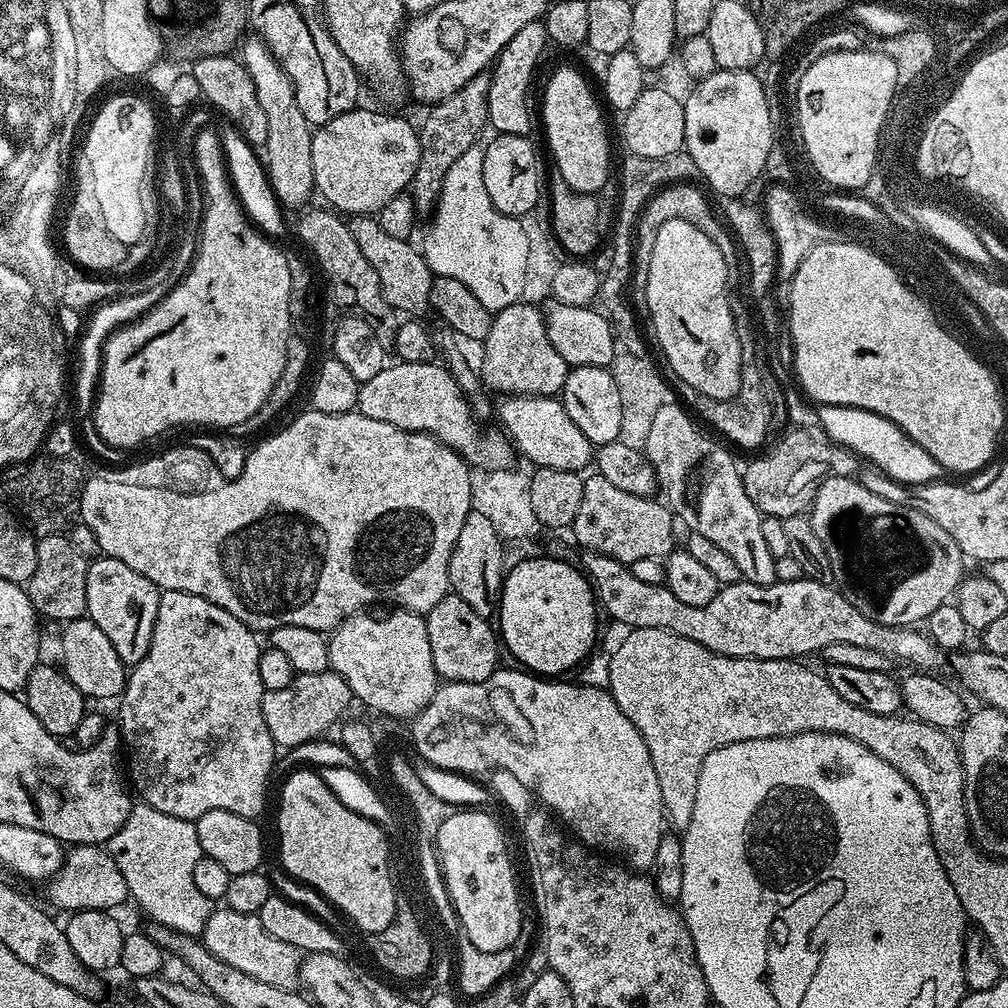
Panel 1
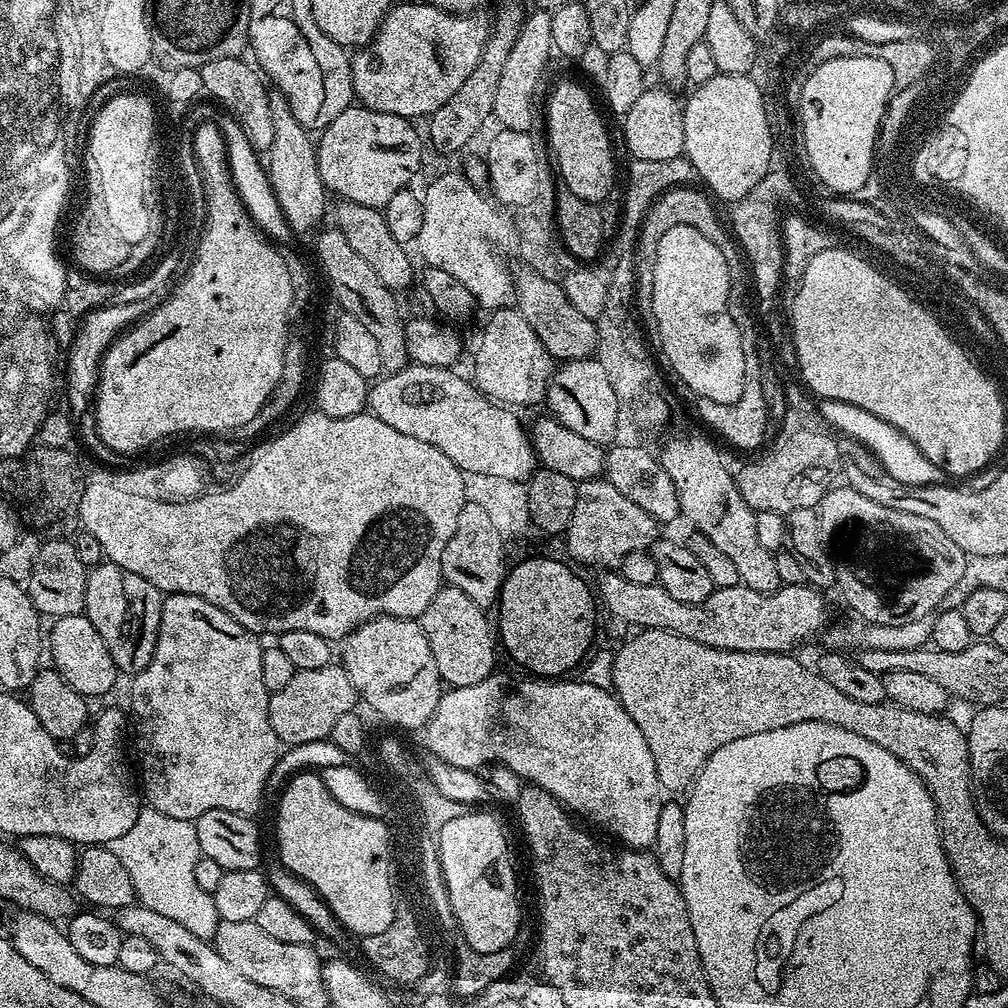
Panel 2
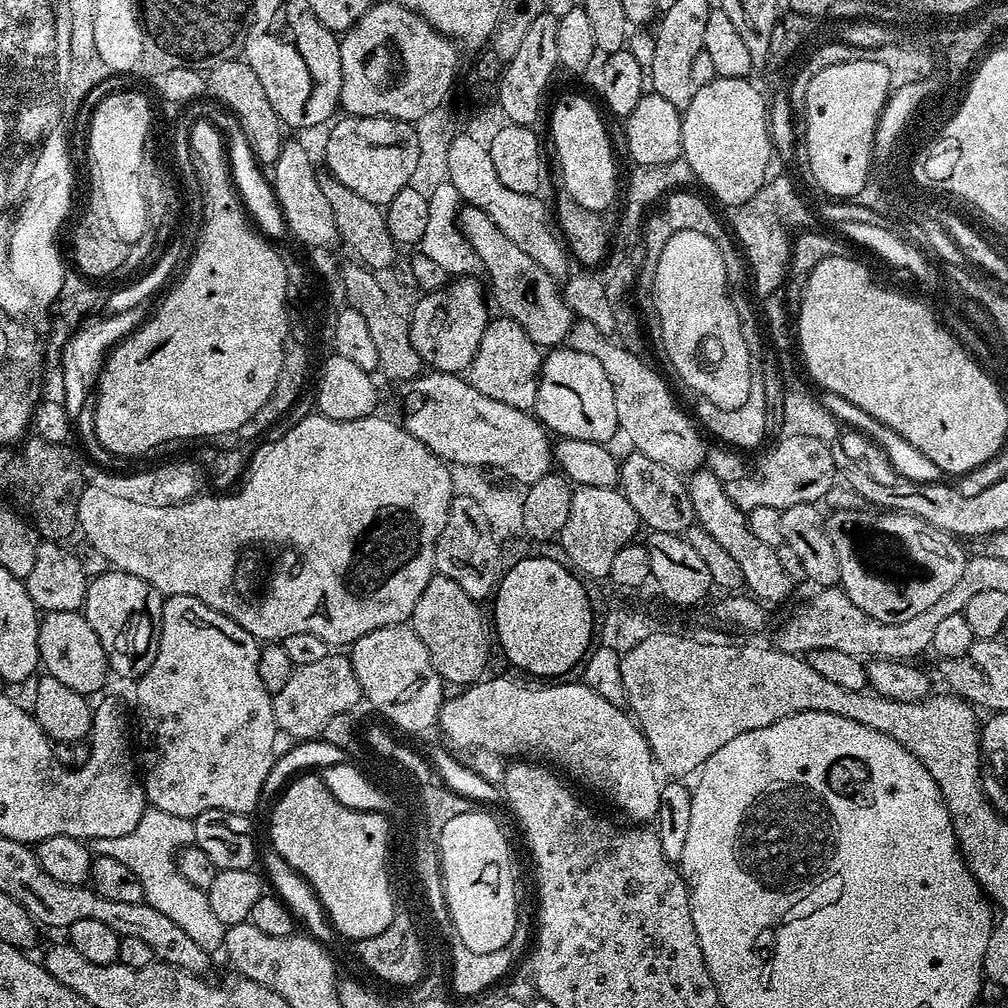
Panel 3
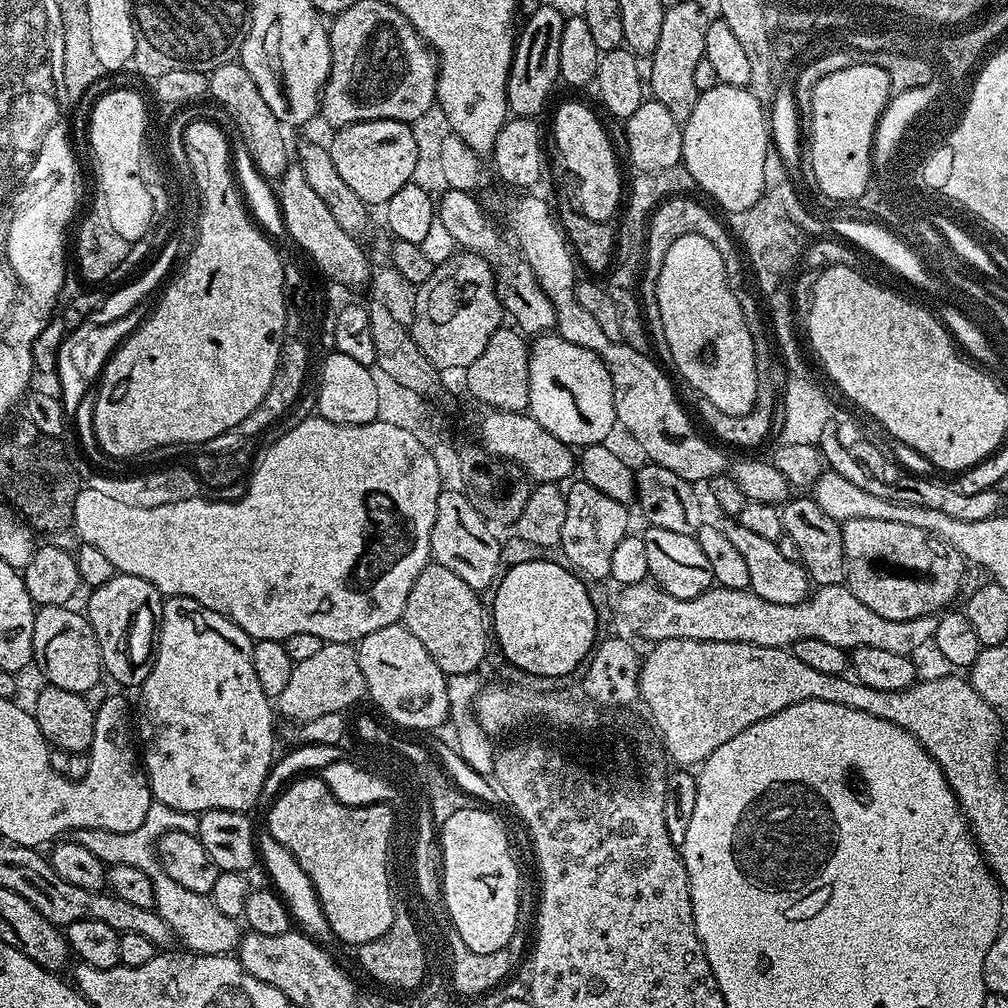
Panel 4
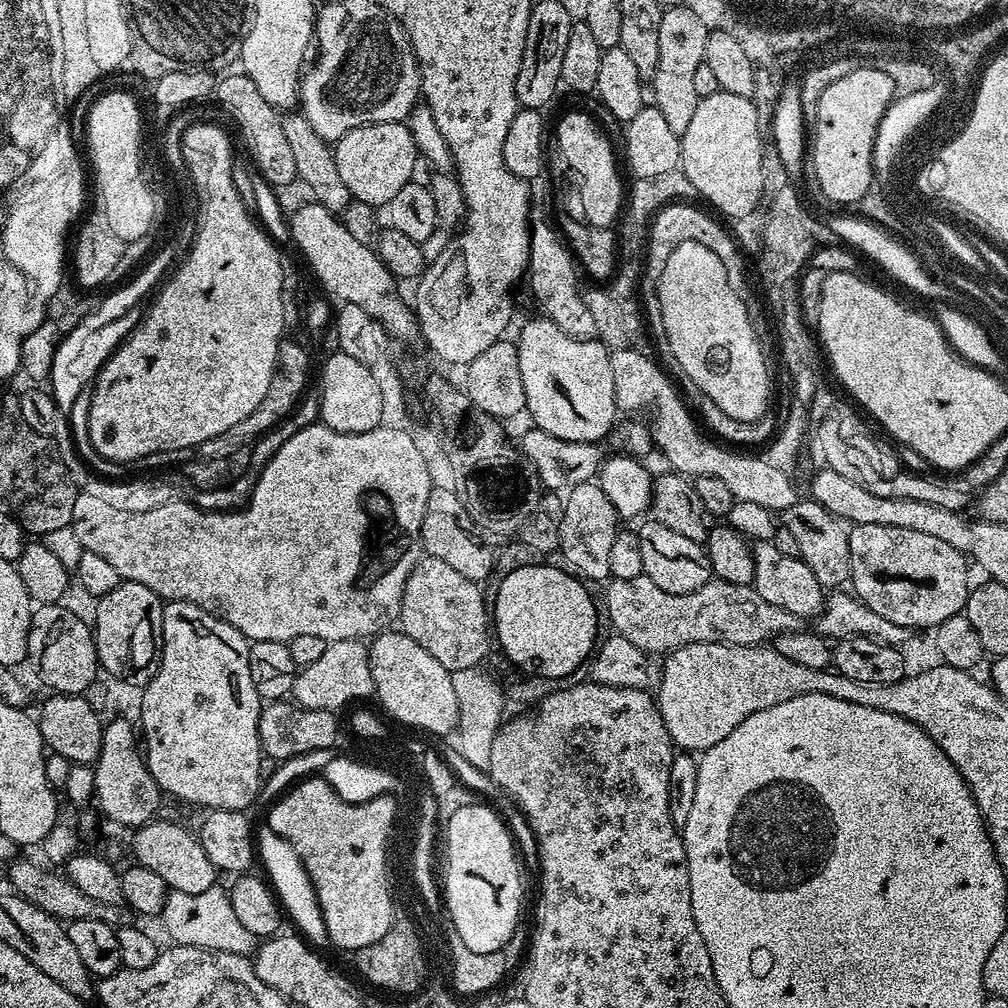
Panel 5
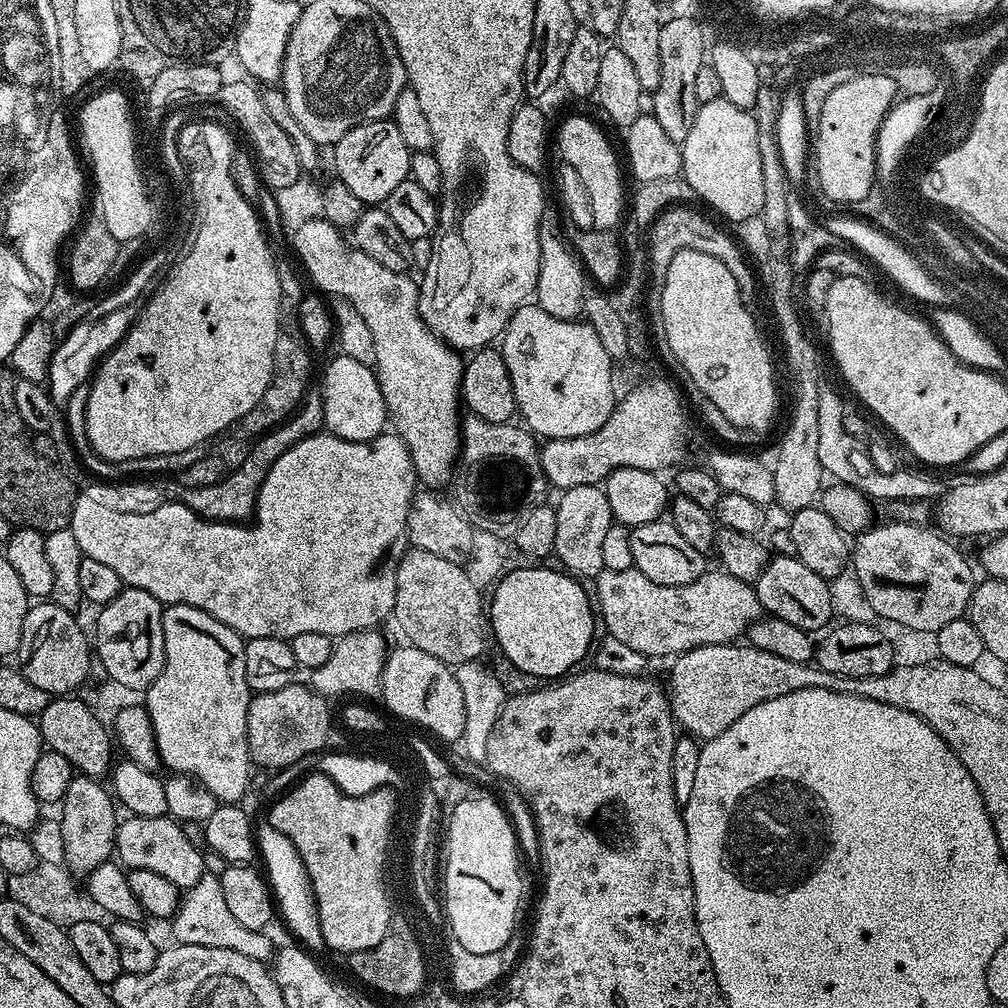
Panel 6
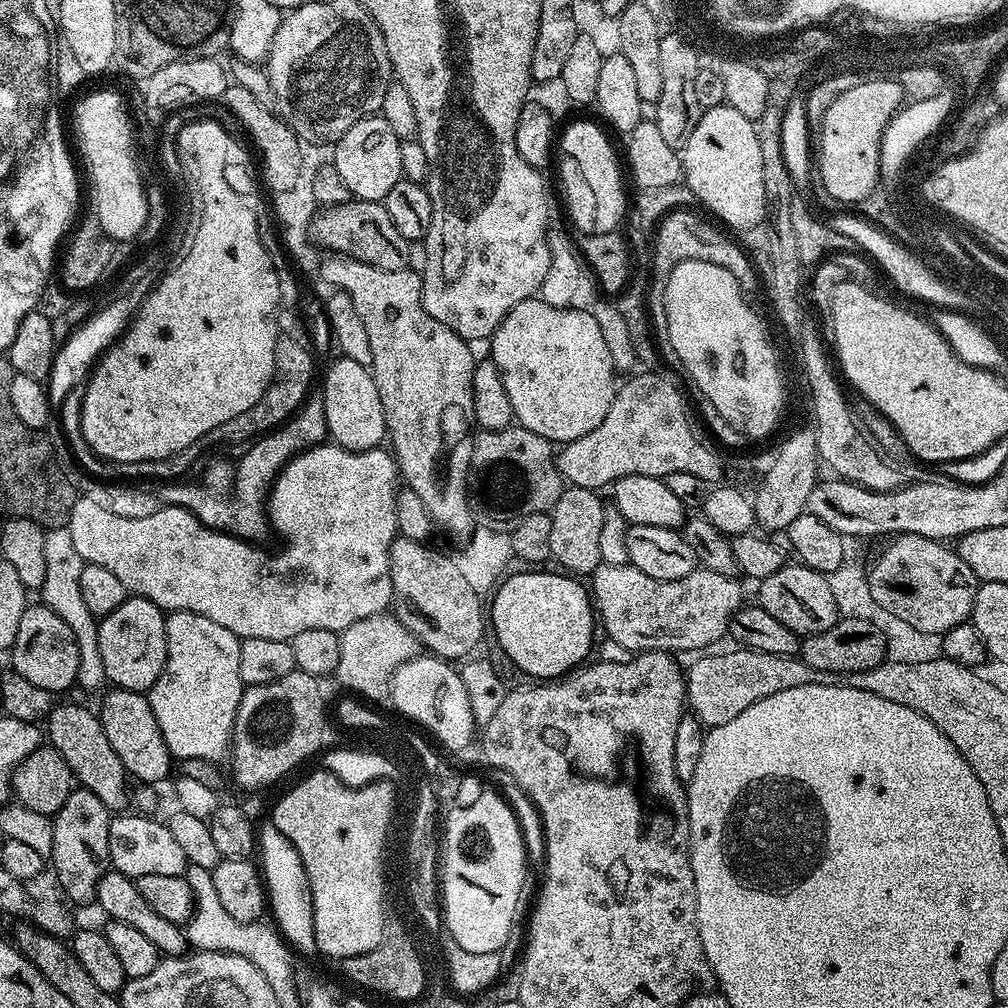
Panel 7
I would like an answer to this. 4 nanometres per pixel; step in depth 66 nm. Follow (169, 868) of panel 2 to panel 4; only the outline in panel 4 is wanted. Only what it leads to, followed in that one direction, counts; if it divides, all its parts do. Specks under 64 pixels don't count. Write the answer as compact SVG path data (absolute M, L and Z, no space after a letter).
M153 802L150 810L146 810L146 818L142 826L138 826L138 830L115 832L101 828L77 828L74 838L106 866L138 866L138 870L142 870L142 874L146 874L146 878L150 878L154 886L156 913L162 918L162 922L166 922L166 926L170 926L173 937L184 943L183 947L187 951L197 956L226 956L235 953L240 947L241 925L235 919L222 914L211 895L194 894L194 890L186 890L186 886L174 882L174 878L170 878L170 874L162 870L160 859L156 856L156 843L162 836L168 832L195 833L199 821L197 813L174 810L165 804Z

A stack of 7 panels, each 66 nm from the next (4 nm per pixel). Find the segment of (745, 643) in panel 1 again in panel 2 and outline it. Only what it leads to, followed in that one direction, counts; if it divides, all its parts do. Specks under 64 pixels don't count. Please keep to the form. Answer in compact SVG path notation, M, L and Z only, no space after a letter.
M604 570L599 573L600 581L594 584L598 593L599 603L612 616L617 616L624 624L633 624L633 629L666 630L682 638L690 638L694 642L702 642L706 646L714 646L731 652L786 652L791 653L792 648L804 644L821 635L829 627L828 604L824 601L825 593L817 590L807 583L798 586L789 584L781 586L777 592L759 592L750 590L745 584L735 584L712 591L710 598L697 604L678 602L671 594L659 584L641 586L639 582L626 582L626 578L616 570Z

